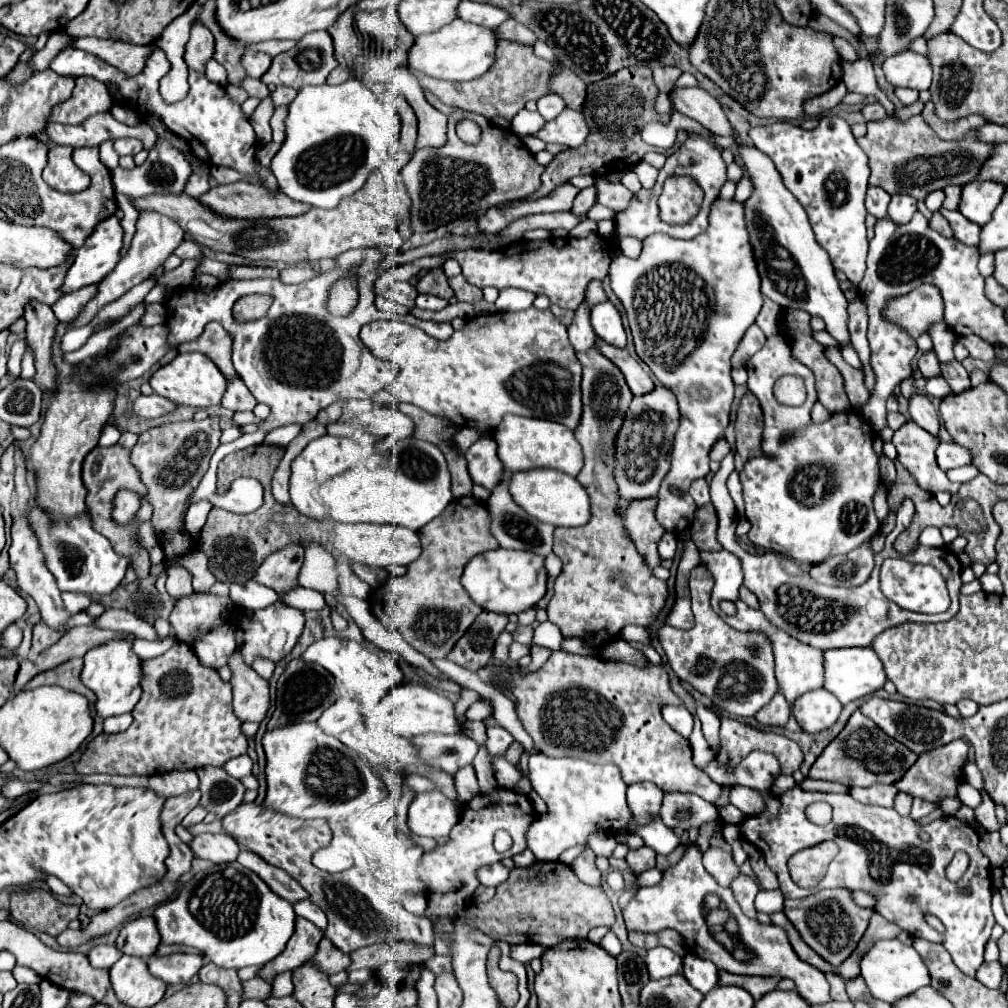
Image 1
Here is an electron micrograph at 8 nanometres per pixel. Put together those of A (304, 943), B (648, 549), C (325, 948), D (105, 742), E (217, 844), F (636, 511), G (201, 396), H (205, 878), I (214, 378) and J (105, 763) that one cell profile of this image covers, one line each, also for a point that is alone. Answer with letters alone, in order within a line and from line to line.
A
B F
C
D J
E
G I
H

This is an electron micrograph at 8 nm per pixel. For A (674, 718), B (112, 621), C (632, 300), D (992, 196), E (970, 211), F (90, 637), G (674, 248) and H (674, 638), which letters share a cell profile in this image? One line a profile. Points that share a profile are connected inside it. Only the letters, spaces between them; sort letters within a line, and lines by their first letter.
A
B
C G
D E
F
H

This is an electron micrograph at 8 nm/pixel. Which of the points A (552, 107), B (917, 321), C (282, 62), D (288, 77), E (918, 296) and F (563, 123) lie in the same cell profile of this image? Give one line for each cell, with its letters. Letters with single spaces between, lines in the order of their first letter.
A
B E
C D
F

